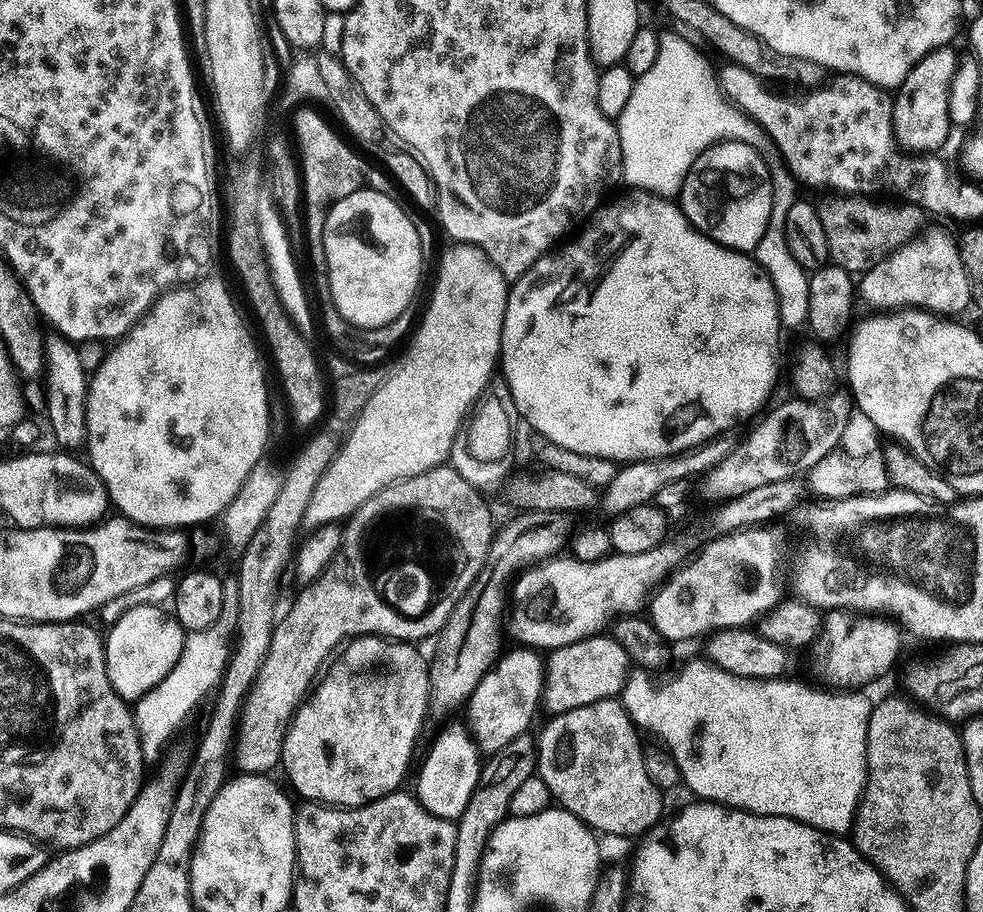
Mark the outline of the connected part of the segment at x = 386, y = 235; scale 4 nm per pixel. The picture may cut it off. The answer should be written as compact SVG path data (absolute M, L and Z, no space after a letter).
M347 196L329 210L324 227L324 249L328 259L327 295L334 298L338 314L342 314L359 328L369 328L376 324L386 326L387 323L394 322L396 316L405 315L409 311L408 300L416 296L416 276L424 272L424 256L416 252L416 232L408 228L407 214L400 212L399 206L392 203L396 202L391 196Z

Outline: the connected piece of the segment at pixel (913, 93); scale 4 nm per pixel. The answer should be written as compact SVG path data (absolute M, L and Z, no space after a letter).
M952 46L936 48L926 55L906 74L894 96L892 121L896 139L905 149L912 150L916 144L928 144L933 150L940 150L948 140L948 128L953 127L950 118L950 88L956 79L958 59Z

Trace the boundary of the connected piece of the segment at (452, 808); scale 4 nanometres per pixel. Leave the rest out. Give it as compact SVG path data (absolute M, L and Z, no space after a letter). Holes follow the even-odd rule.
M452 724L436 736L424 765L420 768L420 777L416 780L414 795L428 812L443 820L457 821L476 789L482 767L482 752L467 727ZM465 728L465 729L464 729Z

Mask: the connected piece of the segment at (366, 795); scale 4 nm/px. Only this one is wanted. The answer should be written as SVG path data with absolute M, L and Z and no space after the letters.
M357 636L347 641L343 651L327 665L322 679L296 709L280 755L282 769L292 783L291 791L296 791L301 801L357 808L403 785L400 783L408 772L424 715L430 712L429 661L416 648L415 643L397 642L383 636Z

